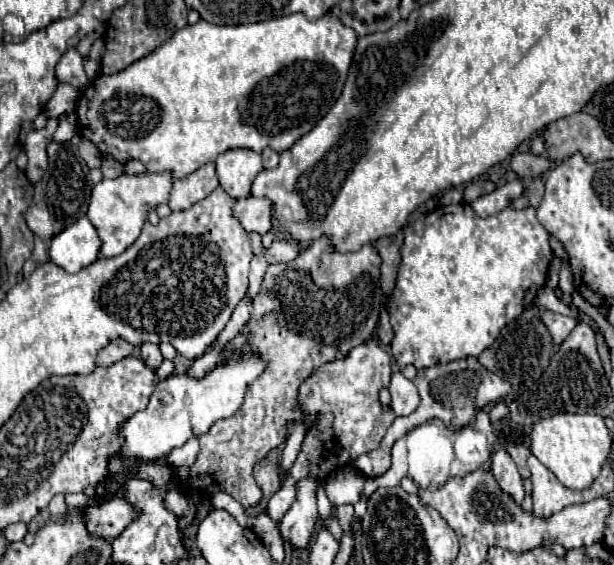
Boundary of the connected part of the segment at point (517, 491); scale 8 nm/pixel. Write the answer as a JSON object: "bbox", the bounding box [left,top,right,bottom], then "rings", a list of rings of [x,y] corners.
{"bbox":[491,449,523,503],"rings":[[[499,449],[495,455],[493,455],[493,461],[491,461],[491,471],[501,487],[503,493],[509,493],[509,497],[513,497],[513,501],[521,503],[523,501],[523,479],[513,463],[513,459],[509,457],[507,451]]]}

